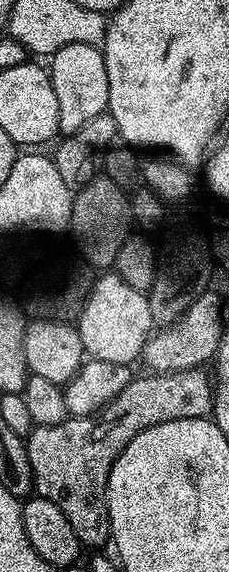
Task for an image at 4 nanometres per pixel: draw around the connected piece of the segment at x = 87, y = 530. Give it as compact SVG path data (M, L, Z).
M204 367L178 372L163 372L160 374L144 374L130 379L119 394L107 407L92 416L70 416L68 420L59 422L59 426L46 428L34 427L29 433L25 445L27 458L31 460L31 474L36 495L47 498L63 510L67 522L71 522L71 530L75 530L75 538L86 549L97 548L100 544L108 545L109 513L105 510L105 487L111 474L111 466L115 466L115 458L143 430L151 426L159 426L163 422L171 422L179 418L206 418L213 410L213 381L210 373Z

